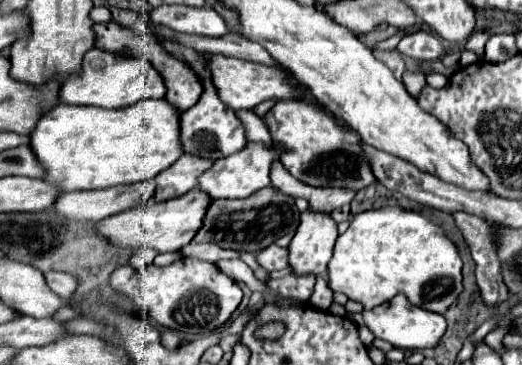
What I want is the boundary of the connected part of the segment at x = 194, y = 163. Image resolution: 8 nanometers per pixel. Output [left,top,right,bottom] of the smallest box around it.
[152,155,212,201]

